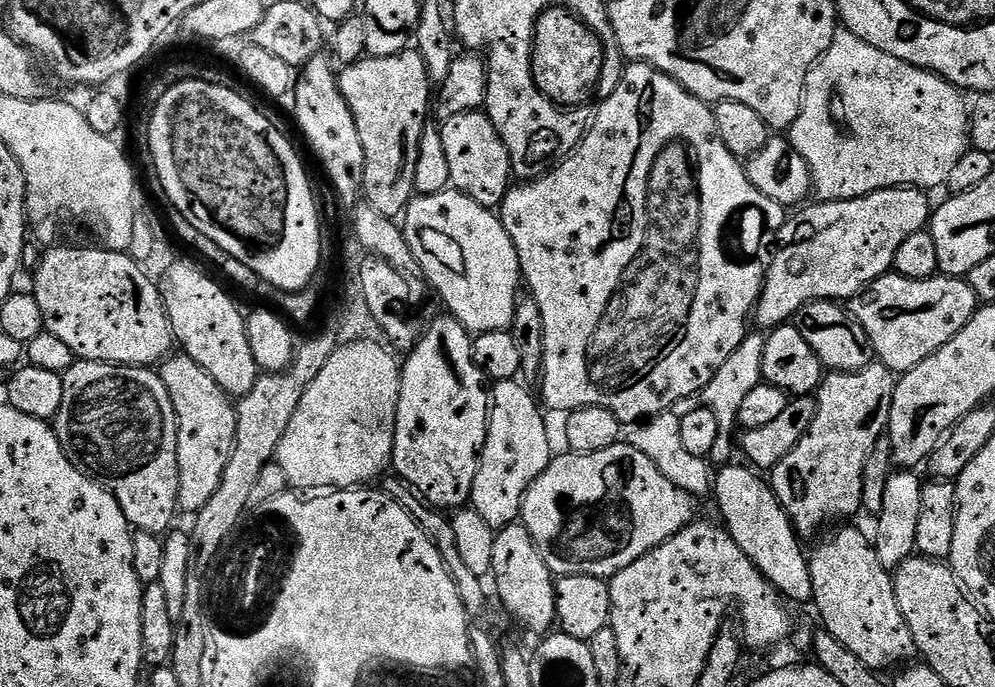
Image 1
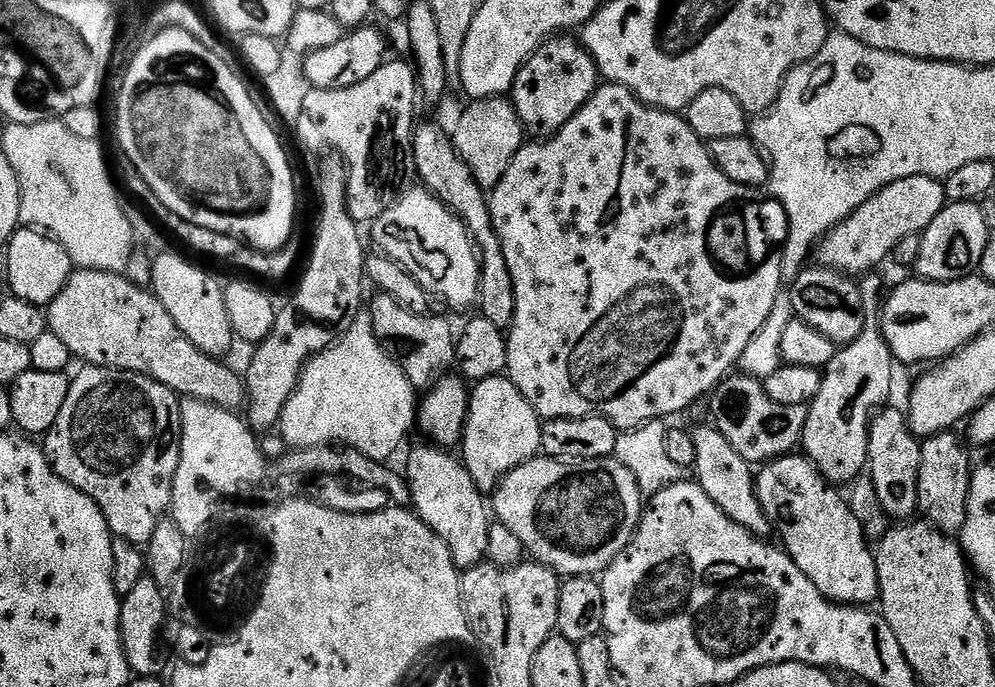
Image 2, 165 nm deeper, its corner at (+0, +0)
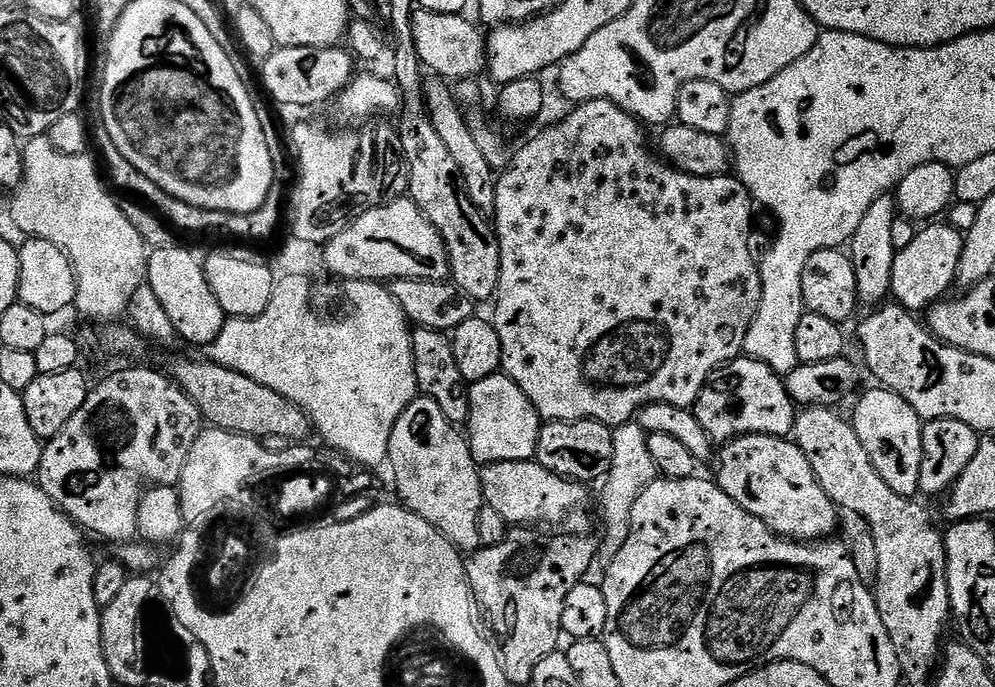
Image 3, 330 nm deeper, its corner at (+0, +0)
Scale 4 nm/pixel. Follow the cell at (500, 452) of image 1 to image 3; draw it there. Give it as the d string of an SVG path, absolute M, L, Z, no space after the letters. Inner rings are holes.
M497 374L482 378L468 390L470 414L466 439L477 465L530 460L536 455L538 434L542 427L540 415L526 394L509 376Z

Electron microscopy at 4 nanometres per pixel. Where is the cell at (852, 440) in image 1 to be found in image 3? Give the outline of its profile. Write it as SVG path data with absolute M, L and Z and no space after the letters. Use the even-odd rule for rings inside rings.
M885 194L874 198L874 206L862 214L858 230L854 230L846 251L854 266L856 294L861 305L879 306L891 297L894 258L897 250L894 246L894 222L898 218L895 195Z

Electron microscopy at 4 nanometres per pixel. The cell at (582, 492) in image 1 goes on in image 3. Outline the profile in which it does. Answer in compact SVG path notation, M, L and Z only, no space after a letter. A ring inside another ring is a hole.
M535 459L483 465L480 468L480 481L485 505L498 510L498 514L502 514L510 526L556 524L566 519L568 512L582 507L588 500L588 492L584 489L587 487L581 481L567 480L554 474L537 464Z

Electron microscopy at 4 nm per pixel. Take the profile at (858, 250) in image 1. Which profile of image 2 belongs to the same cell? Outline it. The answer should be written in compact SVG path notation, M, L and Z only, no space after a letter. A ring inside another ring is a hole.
M929 176L902 178L874 194L854 214L850 214L837 228L832 228L818 244L819 263L853 278L879 269L891 257L894 246L902 238L920 236L944 209L946 197L941 181Z

